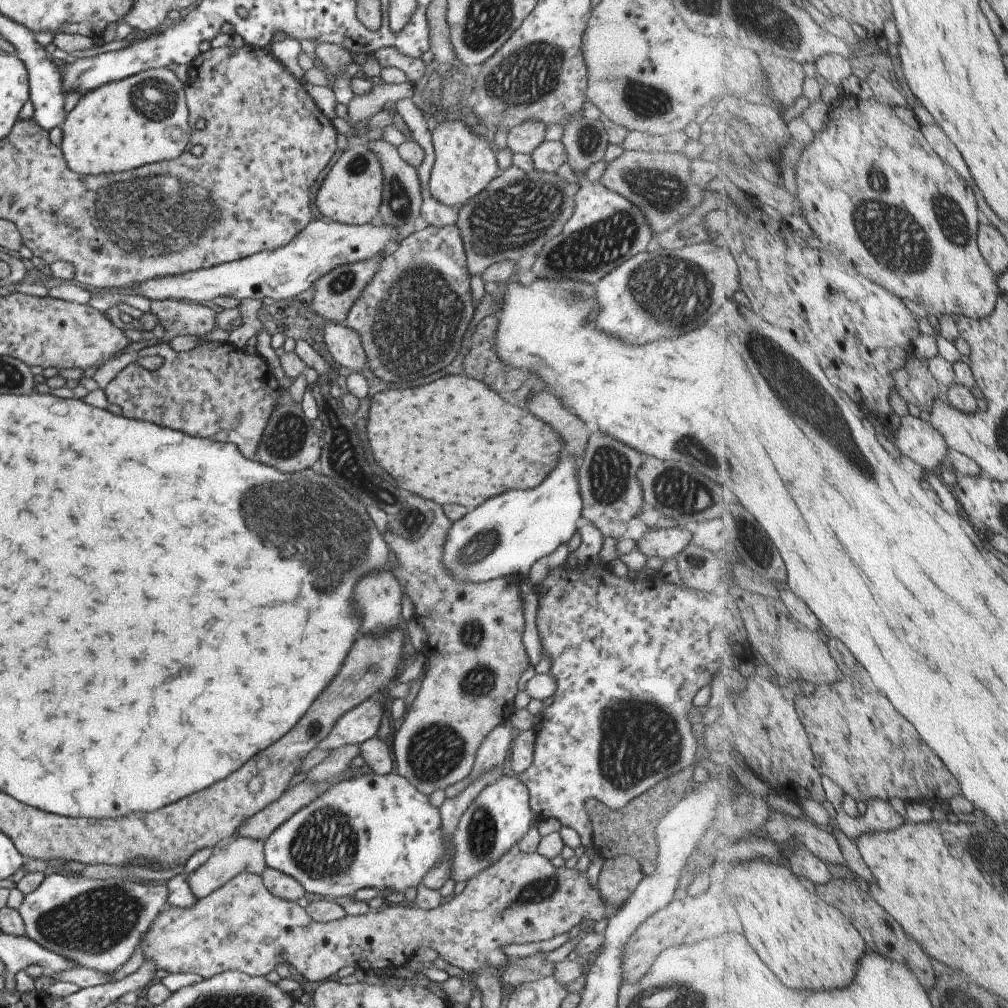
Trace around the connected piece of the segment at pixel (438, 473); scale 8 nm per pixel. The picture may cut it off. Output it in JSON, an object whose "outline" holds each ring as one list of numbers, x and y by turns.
{"outline":[[445,376,425,386,375,393,369,406,366,431,375,462,399,488,441,506,461,504,468,510,505,490,536,487,556,467,561,452,561,438,549,424,519,406,507,404,485,384,463,376]]}

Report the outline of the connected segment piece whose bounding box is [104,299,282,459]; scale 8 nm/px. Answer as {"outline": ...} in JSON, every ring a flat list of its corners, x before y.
{"outline":[[156,300,150,302,148,312,156,318,157,324,164,332,159,343,145,346,137,354,144,360,147,357,159,356,163,362,153,371,136,363,129,363,119,370,104,388,108,404,119,406,125,418,139,418,157,426,167,426,171,430,185,432,189,436,234,444,244,457,253,459,271,411,282,395,282,388,277,385,275,375,271,373,265,360,257,352,246,354,244,350,236,349,229,342,204,341,188,351,171,350,168,342,176,336,205,336,214,329,216,313,209,306,182,300]]}

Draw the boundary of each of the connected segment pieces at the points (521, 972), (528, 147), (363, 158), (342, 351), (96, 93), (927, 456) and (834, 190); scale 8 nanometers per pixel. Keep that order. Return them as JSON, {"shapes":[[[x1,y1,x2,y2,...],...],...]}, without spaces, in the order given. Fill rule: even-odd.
{"shapes":[[[536,953,523,959,508,956,508,965,502,969,500,976,500,988,503,985,519,986,523,981,536,981,541,977,549,977,554,964,544,961,546,954]],[[524,120,508,128,506,132,506,146,511,153,530,152,543,141,544,124,539,121]],[[363,141,351,142,349,150,346,148,327,172,313,198,313,204,321,216,348,225,362,225,377,218,382,199,382,172,374,154,366,146]],[[327,323,323,327,325,348,331,358,352,373,366,367,366,356,359,335,341,323]],[[153,67,82,94,59,126,67,168,75,174,100,175,177,158,191,132,183,87,169,68]],[[918,416,901,418,901,426,895,434,896,446,903,458,911,457,929,471,937,473,940,464,948,458,950,446,945,436]],[[851,76,849,80,843,80,841,87,845,94,837,108,830,108,830,122,827,128,815,133,814,139,803,145,800,161,797,164,796,182,797,197,800,212,805,215,813,230,815,237,831,251,841,262,847,266,853,266,863,276,870,278,873,282,883,285,889,292,895,293,898,297,908,298,925,307,929,316,951,315,969,317,972,319,984,319,992,314,998,306,998,300,1002,295,1002,288,999,284,997,274,983,256,979,244,977,244,977,232,979,232,979,206,975,198,975,190,969,186,965,178,957,174,955,168,945,164,939,154,931,148,931,143,925,138,921,129,915,130,907,126,893,110,893,106,887,103,881,105,872,100,869,86,864,80],[858,88,865,88,865,94,857,94]]]}

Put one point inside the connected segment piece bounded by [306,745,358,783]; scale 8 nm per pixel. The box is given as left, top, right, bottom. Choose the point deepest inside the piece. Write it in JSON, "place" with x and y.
{"place":[335,762]}

